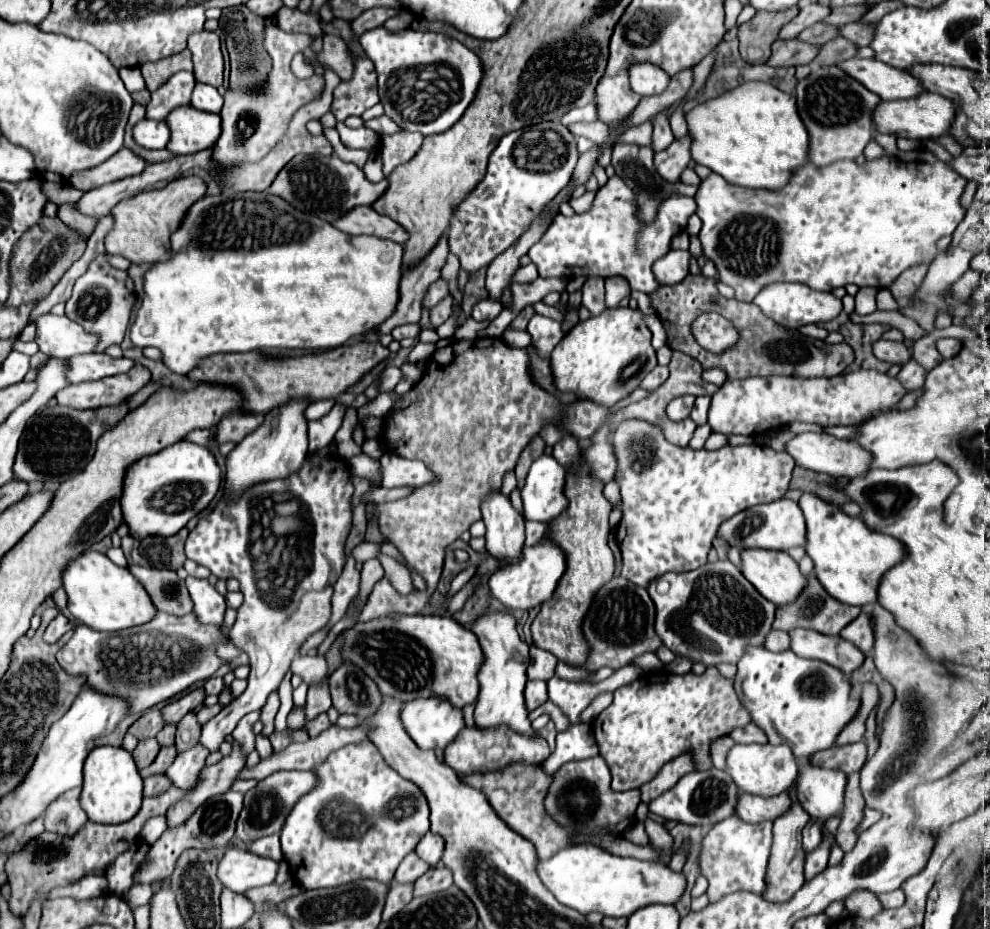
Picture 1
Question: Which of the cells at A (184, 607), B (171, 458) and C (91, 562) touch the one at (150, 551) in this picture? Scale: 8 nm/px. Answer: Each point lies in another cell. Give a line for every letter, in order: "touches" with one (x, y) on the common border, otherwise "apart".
A: touches (162, 568)
B: touches (162, 536)
C: apart

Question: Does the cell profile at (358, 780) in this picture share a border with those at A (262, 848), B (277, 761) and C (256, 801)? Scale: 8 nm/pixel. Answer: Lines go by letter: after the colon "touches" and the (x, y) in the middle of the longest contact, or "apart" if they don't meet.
A: touches (280, 846)
B: touches (338, 750)
C: touches (300, 798)

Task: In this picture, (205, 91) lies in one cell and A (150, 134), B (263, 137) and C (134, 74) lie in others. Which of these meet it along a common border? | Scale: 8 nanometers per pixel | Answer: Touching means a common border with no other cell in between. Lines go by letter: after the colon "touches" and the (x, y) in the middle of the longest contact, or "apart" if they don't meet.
A: apart
B: touches (222, 105)
C: apart

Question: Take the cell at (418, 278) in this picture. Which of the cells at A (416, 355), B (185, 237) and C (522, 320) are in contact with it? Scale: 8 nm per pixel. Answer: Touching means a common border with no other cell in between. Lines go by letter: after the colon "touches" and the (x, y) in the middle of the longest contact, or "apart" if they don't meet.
A: apart
B: touches (394, 306)
C: apart

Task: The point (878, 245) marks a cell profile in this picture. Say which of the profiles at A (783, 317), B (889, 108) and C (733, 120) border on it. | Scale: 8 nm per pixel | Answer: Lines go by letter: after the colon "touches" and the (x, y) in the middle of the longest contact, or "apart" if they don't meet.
A: touches (792, 281)
B: touches (889, 134)
C: touches (792, 174)

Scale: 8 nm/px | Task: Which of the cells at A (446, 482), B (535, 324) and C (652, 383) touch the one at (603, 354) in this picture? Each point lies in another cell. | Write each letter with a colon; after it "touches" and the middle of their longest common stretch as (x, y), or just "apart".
A: touches (595, 402)
B: touches (556, 346)
C: touches (646, 374)

